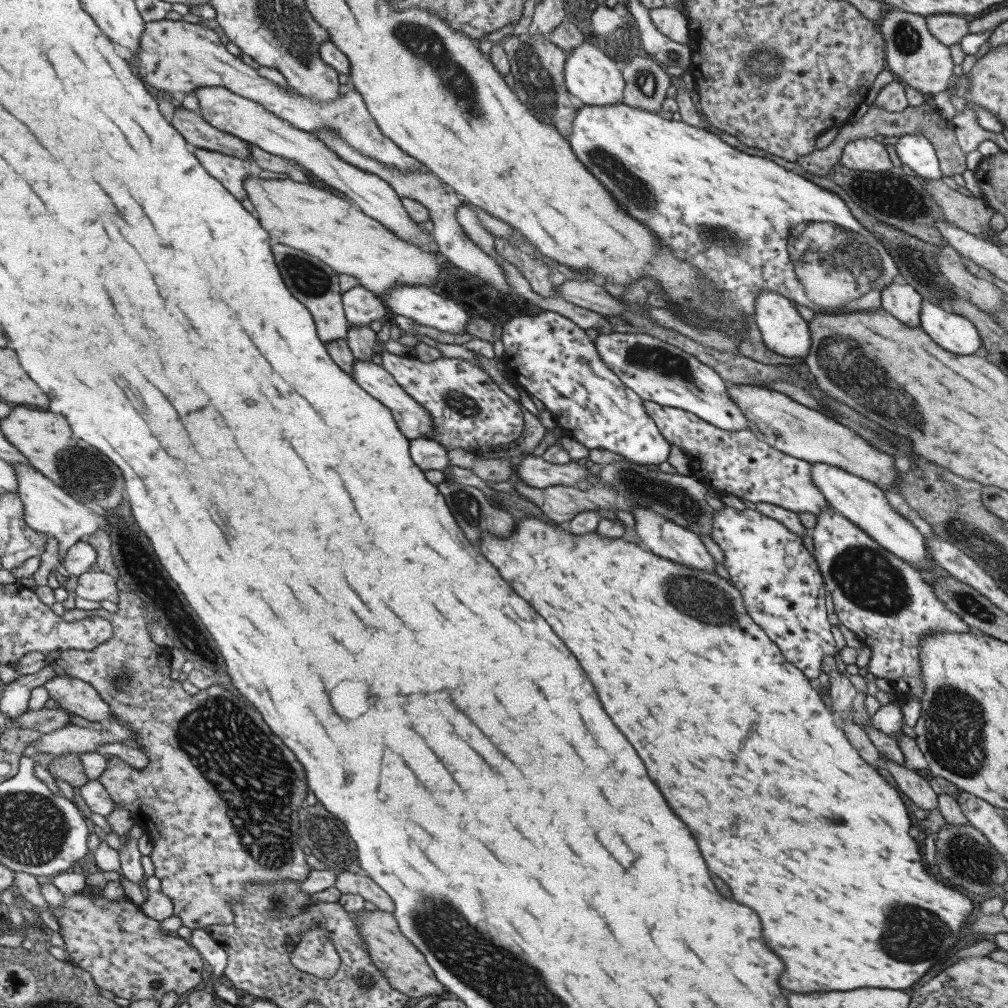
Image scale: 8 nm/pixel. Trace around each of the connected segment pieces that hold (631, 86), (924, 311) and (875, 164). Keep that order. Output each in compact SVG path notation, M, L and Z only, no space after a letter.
M635 55L619 68L624 80L622 104L652 114L659 113L670 84L670 76L664 68L648 55Z
M922 300L919 326L943 350L959 356L978 354L982 340L975 327L962 316L943 310L929 300Z
M871 138L849 140L842 147L839 163L848 169L869 172L894 170L885 146Z

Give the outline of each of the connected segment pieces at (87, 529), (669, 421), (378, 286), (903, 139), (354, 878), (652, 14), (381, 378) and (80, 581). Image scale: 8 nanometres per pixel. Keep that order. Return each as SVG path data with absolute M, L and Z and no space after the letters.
M24 465L13 466L17 481L17 497L23 506L24 522L33 531L38 533L45 533L52 535L57 542L56 552L57 559L61 561L65 555L65 551L73 546L77 541L84 538L84 535L93 534L96 530L103 530L109 532L111 524L117 520L109 514L96 511L96 509L89 508L87 505L81 505L76 500L73 500L65 492L61 491L51 480L42 476L35 468Z
M649 400L643 401L643 406L669 445L685 450L686 456L691 460L690 476L704 484L705 487L711 487L719 494L735 495L743 502L767 502L767 504L775 504L777 507L795 512L797 515L809 513L815 516L816 520L826 509L831 508L827 499L823 497L823 493L812 482L811 463L778 452L777 449L768 446L765 441L757 440L757 437L753 436L749 430L735 432L721 430L721 428L715 428L713 424L697 418L691 412L666 407Z
M245 176L243 188L257 211L260 227L268 232L269 237L275 237L278 244L317 257L338 275L353 276L359 286L367 288L369 292L373 292L378 297L389 292L395 284L429 288L435 284L441 270L447 268L445 266L447 262L437 260L437 252L422 250L414 246L412 242L402 240L393 231L385 228L385 225L361 212L355 204L331 194L322 185L293 182L289 179L262 179L258 176Z
M900 133L894 149L902 164L919 177L926 180L940 180L942 177L934 148L925 136Z
M337 872L337 880L333 883L340 894L359 894L361 898L371 902L375 908L383 912L393 912L393 903L389 896L381 890L368 876L358 873Z
M675 7L651 8L648 16L660 34L676 44L688 46L687 19Z
M353 360L353 372L351 378L373 398L376 398L389 412L395 421L399 432L406 439L429 438L429 432L435 430L431 415L419 403L415 402L401 387L393 380L393 377L381 365L373 362L363 362L363 360Z
M92 566L87 572L77 576L77 587L74 592L77 597L83 600L93 600L93 602L113 602L117 604L118 590L115 587L117 579L109 574L103 574L101 570Z

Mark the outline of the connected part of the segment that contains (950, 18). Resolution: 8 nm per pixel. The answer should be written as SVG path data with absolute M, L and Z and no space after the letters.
M929 15L925 17L925 27L939 45L949 47L959 43L967 34L969 19L961 15Z

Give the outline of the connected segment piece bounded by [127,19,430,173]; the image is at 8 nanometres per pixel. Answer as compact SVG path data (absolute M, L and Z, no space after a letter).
M168 19L144 23L139 48L127 62L137 68L140 80L144 80L157 90L172 93L192 92L195 88L203 88L203 86L225 88L233 94L263 106L274 116L281 117L302 131L311 133L311 130L317 128L329 128L361 156L393 166L399 172L419 170L419 172L430 173L419 161L407 156L381 134L368 114L357 89L349 90L330 102L314 102L297 91L291 91L291 88L283 89L268 78L259 75L255 69L245 65L240 57L230 54L219 41L219 36L213 30L207 30L202 24Z

